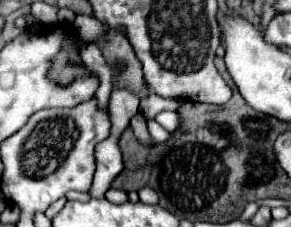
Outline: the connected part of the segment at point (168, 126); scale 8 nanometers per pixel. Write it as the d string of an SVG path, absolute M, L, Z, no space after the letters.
M159 112L159 114L155 116L155 120L157 120L165 130L169 130L169 132L175 132L175 130L181 126L181 120L179 120L177 112Z

